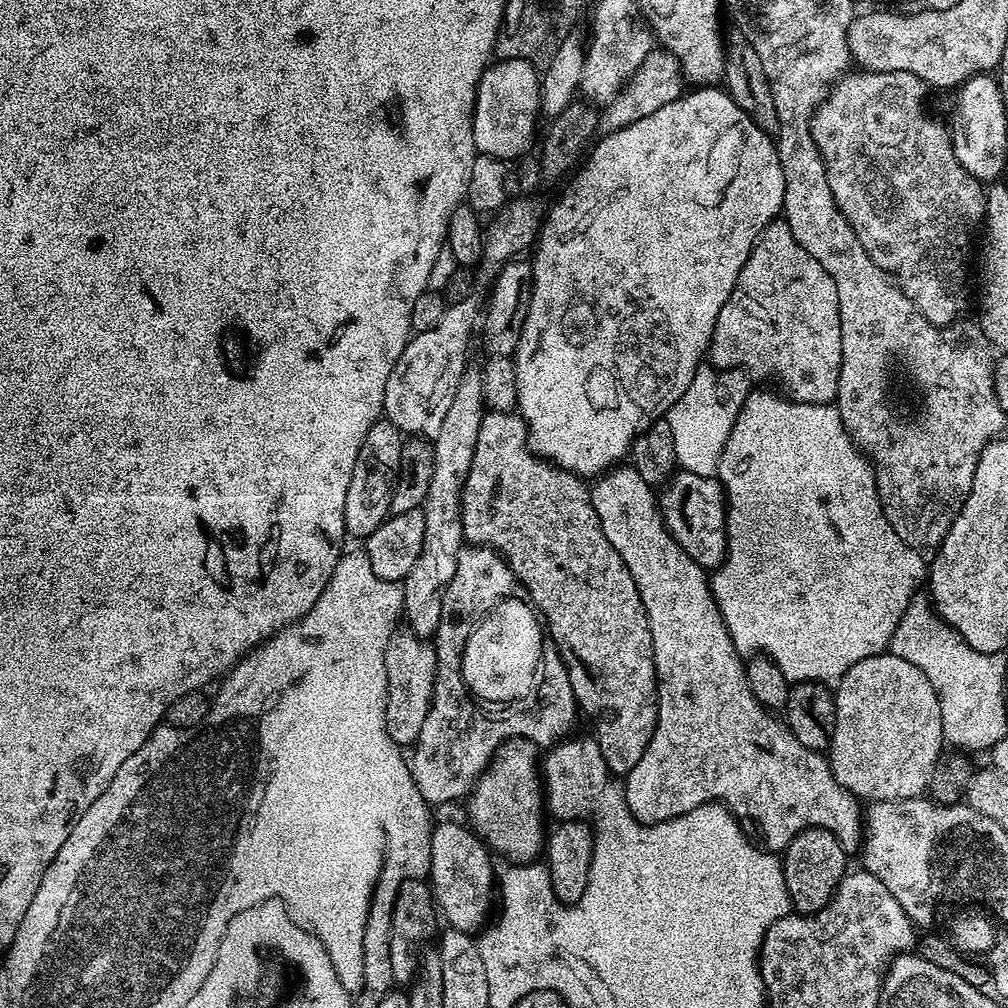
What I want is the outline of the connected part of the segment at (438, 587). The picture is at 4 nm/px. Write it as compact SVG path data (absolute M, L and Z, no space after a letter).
M480 370L472 371L465 371L458 390L454 390L454 402L450 402L450 410L446 410L446 422L442 422L442 430L438 430L438 434L432 440L434 474L430 477L430 488L426 490L426 498L422 505L426 518L426 534L422 537L422 554L418 554L418 562L414 562L410 574L406 574L406 578L402 582L404 590L403 619L406 624L408 620L407 627L411 632L421 638L435 637L442 618L444 591L450 578L454 578L454 570L458 566L458 554L466 544L460 517L460 495L464 489L464 479L470 470L470 462L474 462L474 446L478 444L478 426L482 426L482 418L486 411L484 373Z

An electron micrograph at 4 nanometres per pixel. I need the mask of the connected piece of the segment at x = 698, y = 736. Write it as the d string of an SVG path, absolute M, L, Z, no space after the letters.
M617 466L609 468L607 472L595 477L590 488L594 510L598 514L598 522L602 526L602 534L606 534L606 539L610 541L610 546L618 550L622 562L626 562L626 570L630 570L630 578L634 578L634 586L638 586L638 594L642 598L642 606L646 610L646 618L650 626L650 638L652 639L652 649L654 650L654 666L656 667L656 725L654 734L638 761L638 766L630 770L623 781L624 797L628 803L630 814L635 820L640 820L644 824L657 824L662 820L673 820L675 816L686 814L694 810L700 804L709 802L719 802L725 808L731 810L732 815L740 822L740 827L757 845L763 846L767 851L777 854L783 853L788 843L799 834L804 828L825 828L838 838L842 850L849 854L859 853L864 839L864 821L862 819L861 801L846 786L842 786L834 778L832 768L828 765L827 759L821 753L810 750L794 738L794 734L788 729L787 723L779 715L773 714L769 709L760 704L758 698L751 693L750 682L747 681L747 670L745 661L741 653L737 652L734 642L728 633L726 622L716 605L716 599L712 593L709 573L678 542L668 533L668 527L664 525L664 516L660 512L657 493L653 485L647 484L638 474L638 470L631 466Z

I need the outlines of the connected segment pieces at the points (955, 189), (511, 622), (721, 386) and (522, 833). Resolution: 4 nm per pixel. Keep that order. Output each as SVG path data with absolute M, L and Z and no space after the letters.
M904 70L849 71L832 85L828 97L813 112L812 137L824 159L826 174L830 182L830 192L834 194L834 202L838 206L838 210L842 210L842 214L850 222L858 242L862 242L862 246L870 254L870 258L883 272L887 272L889 276L898 281L900 289L916 303L916 309L926 319L937 326L947 326L963 313L960 311L963 310L964 303L968 300L968 247L972 244L972 231L975 228L977 231L978 225L984 219L986 188L958 162L952 149L952 138L945 121L943 124L942 121L935 120L928 113L928 108L924 105L924 99L927 98L928 92L930 93L929 85L925 84L922 78L918 78L916 74L906 74Z
M505 597L493 604L473 625L471 637L460 650L461 681L475 699L512 704L527 699L536 684L542 660L544 630L535 609L518 597Z
M702 364L695 372L690 386L666 417L674 435L677 465L683 471L702 477L717 475L722 450L750 395L750 383L751 379L743 369L719 369Z
M507 737L485 766L484 772L476 777L466 797L467 804L467 823L493 853L501 852L502 855L509 856L507 859L512 862L535 861L539 857L536 855L539 852L541 855L546 848L546 792L542 787L542 756L537 745L525 737Z

